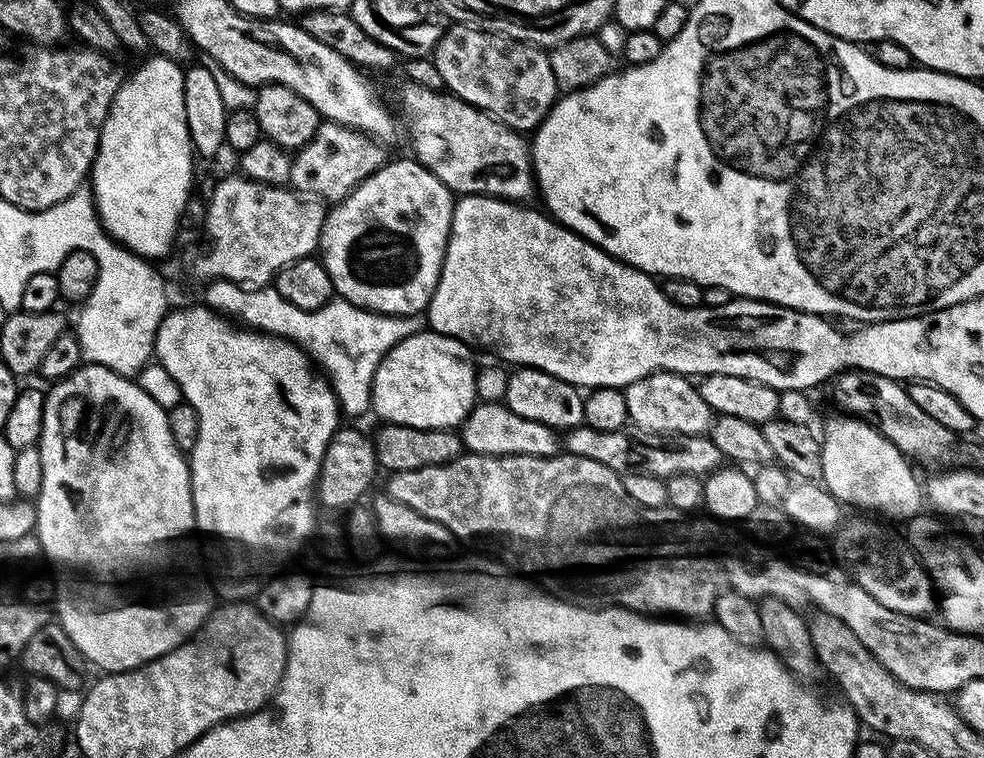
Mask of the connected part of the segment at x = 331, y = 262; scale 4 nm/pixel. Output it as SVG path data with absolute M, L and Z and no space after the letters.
M415 158L389 159L347 197L333 203L320 231L319 259L330 274L337 297L386 316L415 316L428 307L440 281L444 251L452 229L454 194Z

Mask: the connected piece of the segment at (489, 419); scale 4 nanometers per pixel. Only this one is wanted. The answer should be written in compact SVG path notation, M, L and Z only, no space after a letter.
M503 402L499 404L477 403L458 431L465 449L483 456L554 456L562 448L561 437L553 429L546 427L542 422L530 422L530 418L522 418L514 414L514 410L510 410Z

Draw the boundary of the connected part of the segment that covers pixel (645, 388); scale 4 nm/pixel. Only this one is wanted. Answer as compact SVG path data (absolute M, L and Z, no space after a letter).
M655 372L623 389L623 393L626 398L629 421L635 427L673 438L678 436L703 436L711 429L714 413L711 408L706 406L706 402L702 402L699 387L687 376L679 376L676 372Z

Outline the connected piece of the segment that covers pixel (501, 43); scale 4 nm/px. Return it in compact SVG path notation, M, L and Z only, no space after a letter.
M453 23L445 27L444 36L436 47L434 59L439 72L442 73L444 87L451 95L476 108L481 108L483 112L489 112L491 116L495 116L503 124L521 134L535 130L558 99L556 79L554 70L550 70L548 52L537 45L526 44L522 40L511 40L498 32L484 32L468 24Z

